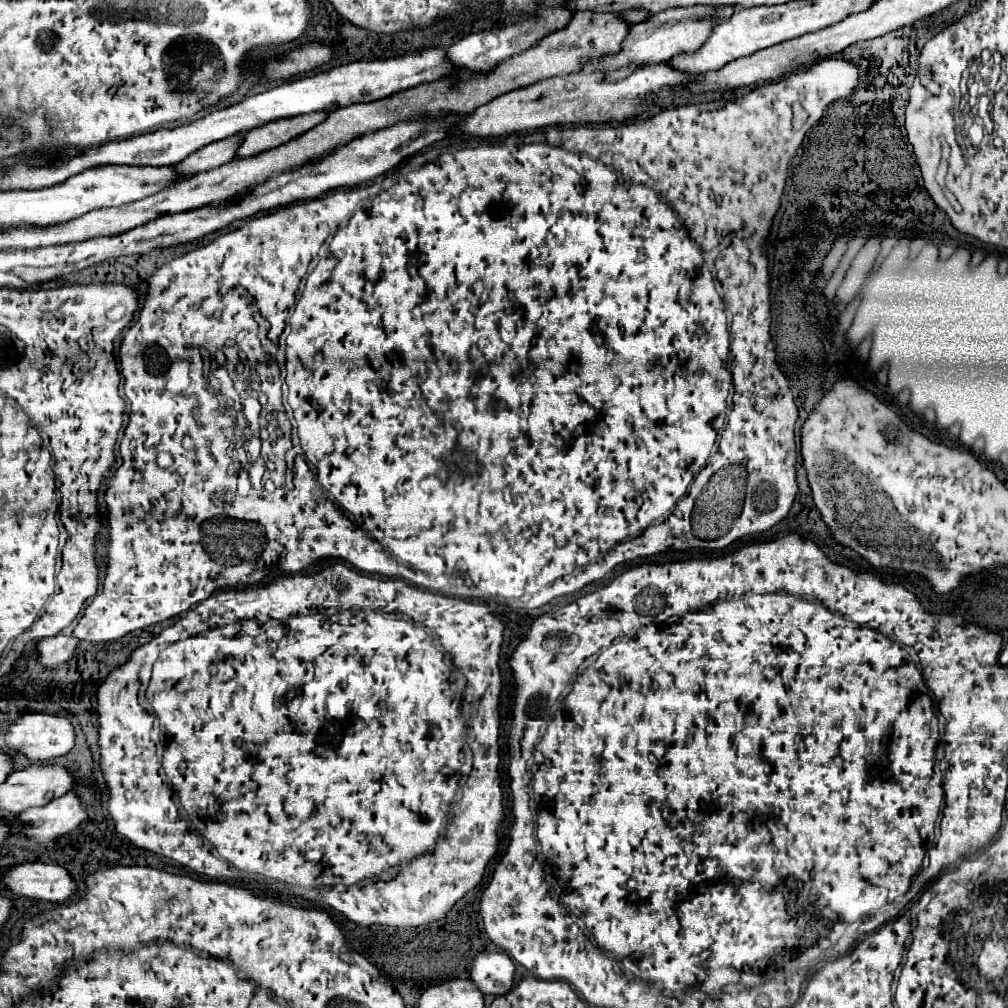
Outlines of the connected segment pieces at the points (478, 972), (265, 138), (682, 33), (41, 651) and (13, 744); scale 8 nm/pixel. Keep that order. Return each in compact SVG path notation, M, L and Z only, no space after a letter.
M502 952L478 954L472 964L470 978L484 994L502 996L514 986L514 962Z
M312 112L310 116L294 116L286 120L274 120L260 128L254 128L244 134L240 148L236 150L234 158L252 158L260 152L272 150L288 140L294 140L302 134L306 134L310 128L318 126L322 120L326 120L326 112Z
M712 6L670 8L666 12L660 12L658 16L650 16L648 20L634 24L630 28L630 34L622 42L622 50L614 56L600 60L600 68L606 72L606 80L616 82L616 80L622 80L632 70L632 66L636 66L640 62L650 62L650 60L668 62L670 58L674 58L678 54L696 52L698 48L702 48L702 44L706 44L714 24L718 24L718 20L714 20Z
M58 634L54 638L44 638L42 642L36 644L38 662L44 668L58 668L66 660L70 660L70 656L74 654L76 644L78 644L76 638L64 636L64 634Z
M24 714L8 728L8 752L22 754L32 764L46 762L68 754L74 746L74 728L66 716L50 716L50 714Z

